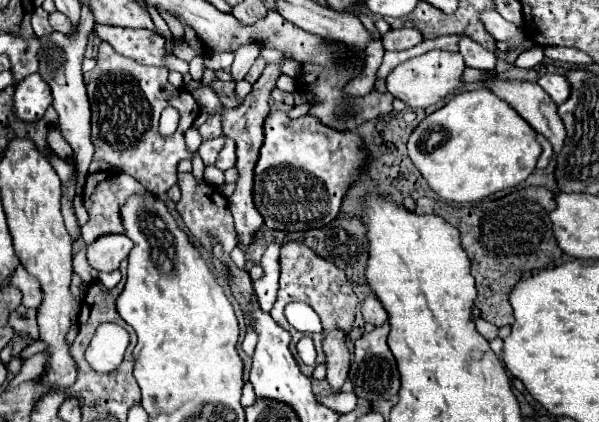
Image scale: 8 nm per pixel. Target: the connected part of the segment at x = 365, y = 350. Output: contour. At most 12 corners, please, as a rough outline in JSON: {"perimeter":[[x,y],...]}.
{"perimeter":[[388,324],[354,342],[350,382],[368,402],[400,390]]}

